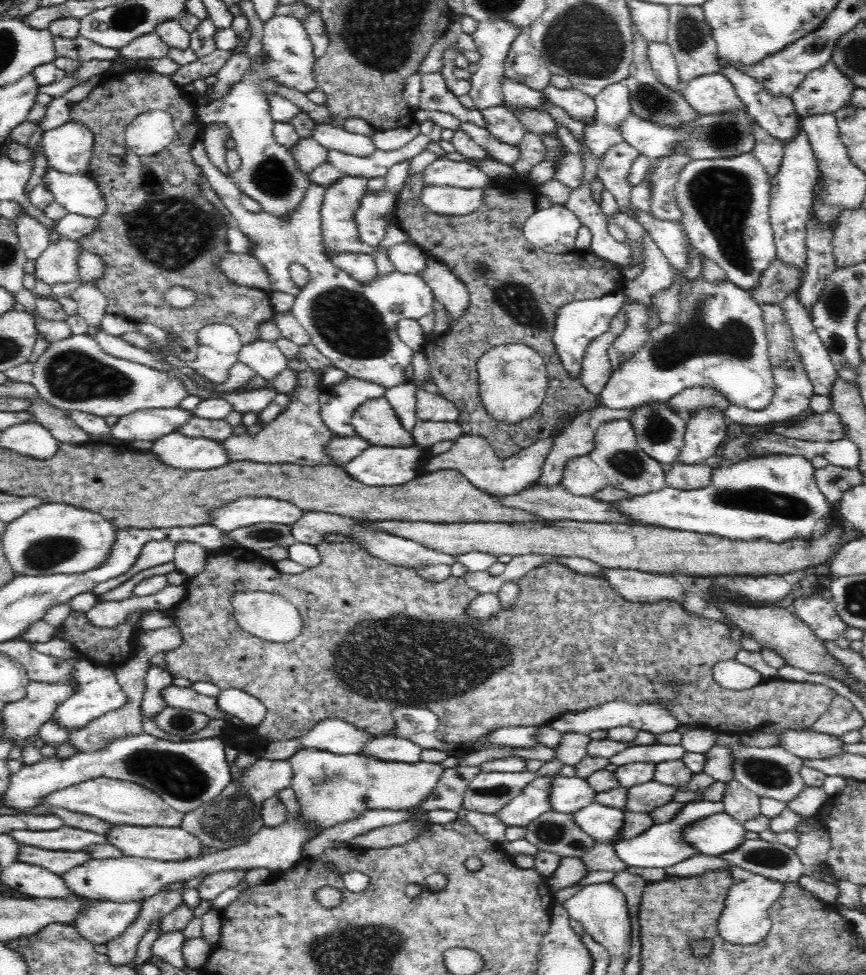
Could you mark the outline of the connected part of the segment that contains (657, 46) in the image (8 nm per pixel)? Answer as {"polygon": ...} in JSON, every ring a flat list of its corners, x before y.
{"polygon":[[648,41,647,55,659,82,681,92,684,83,680,80,678,63,667,42]]}

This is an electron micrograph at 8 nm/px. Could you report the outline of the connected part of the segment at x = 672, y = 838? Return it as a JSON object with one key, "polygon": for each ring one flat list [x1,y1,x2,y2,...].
{"polygon":[[699,799,698,801,690,801,683,803,681,809,665,823,654,823,648,830,642,832,638,836,631,839,622,839,613,843,614,850,618,858,627,866,634,868,666,868,678,864,680,861,686,860,694,856,697,852,695,848,684,842,682,838,683,828,690,823,702,820,706,816,724,811,724,803,720,801,711,801]]}

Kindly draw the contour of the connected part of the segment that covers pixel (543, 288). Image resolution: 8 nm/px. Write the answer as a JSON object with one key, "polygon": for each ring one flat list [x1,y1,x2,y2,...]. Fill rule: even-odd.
{"polygon":[[414,174,407,178,398,196,394,218,415,244,428,254,428,257,450,268,452,274,467,286,470,302,462,316,446,332,426,340,422,351,430,363,430,376,438,385,440,395,458,407,460,416,457,421,462,427,463,434,483,436,491,444,496,456,504,460,544,438,549,438,554,434,554,430,568,427,569,424,564,423,564,414,578,415,600,404,598,396,589,392,581,381,574,379,568,373,556,352,552,335,557,310,563,304,575,300,586,300,620,291,626,280,620,266,598,259,591,252,575,251,556,255,534,248,533,244,522,235,524,222,534,214,536,208,536,194,529,185,514,185,513,180,509,179,506,182,506,194,494,187,486,188,483,203,472,214,466,216,432,212,421,200,424,186,423,174],[512,343,528,345,542,356,546,363,549,384,547,396,537,411,519,422,510,424,494,419,486,411,478,389,477,362,491,348]]}

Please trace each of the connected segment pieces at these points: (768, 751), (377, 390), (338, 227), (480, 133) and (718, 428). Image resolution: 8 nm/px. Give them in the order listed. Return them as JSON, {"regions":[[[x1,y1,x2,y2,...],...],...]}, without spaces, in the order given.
{"regions":[[[720,732,716,736,716,745,730,749,734,759,734,779,750,791,754,791,759,797,764,796,789,803,807,785,799,773,804,766,803,760,786,751,782,746,777,745,768,748,745,746,742,736]],[[347,376,346,380,338,384,326,387,323,386,319,400,320,415,322,420,326,423,326,427,330,429,335,435,340,437,356,436,354,425,352,425,352,414,356,412,356,408,362,406,364,402,379,397,384,397,386,388,380,386,378,383,359,380,353,376]],[[345,175,336,184,327,188,321,204,321,233,323,238,323,248,330,257,345,253,360,253,374,256,377,272,379,274,390,274,394,272,395,267,390,263,388,248,380,246,374,247,370,246,370,244,364,244,360,240,360,235,357,229,355,212,360,200,362,200,364,194,367,192,368,182,369,180,361,178,360,176]],[[462,123,461,128,466,135,470,136,476,144,486,150,486,153,494,160,498,160,506,165,514,165,521,160,521,151,519,146,511,146,502,140,498,140,486,128,472,126]],[[702,408,687,419,685,443,677,458,682,464,714,463,714,454,726,438,724,410]]]}

